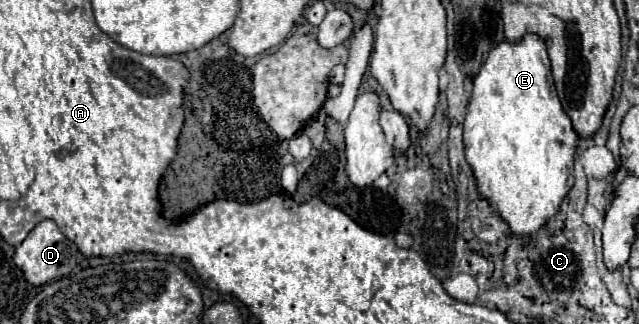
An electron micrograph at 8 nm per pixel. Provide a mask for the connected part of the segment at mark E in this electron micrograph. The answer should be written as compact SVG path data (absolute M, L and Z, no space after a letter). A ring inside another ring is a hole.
M527 34L515 44L507 40L497 44L473 80L473 96L463 128L463 146L465 160L477 180L477 192L509 226L513 236L523 238L537 234L537 230L541 230L547 220L559 212L561 200L573 188L573 160L577 140L579 136L563 112L557 90L553 86L545 42L535 34Z

